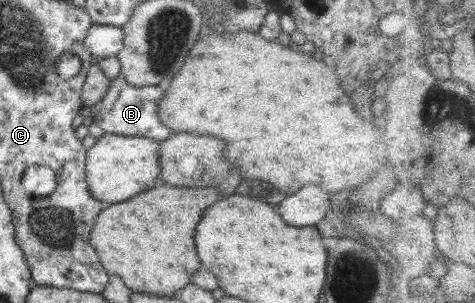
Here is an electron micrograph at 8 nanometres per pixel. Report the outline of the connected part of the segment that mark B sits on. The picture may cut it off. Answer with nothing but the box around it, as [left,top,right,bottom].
[88,77,172,141]

